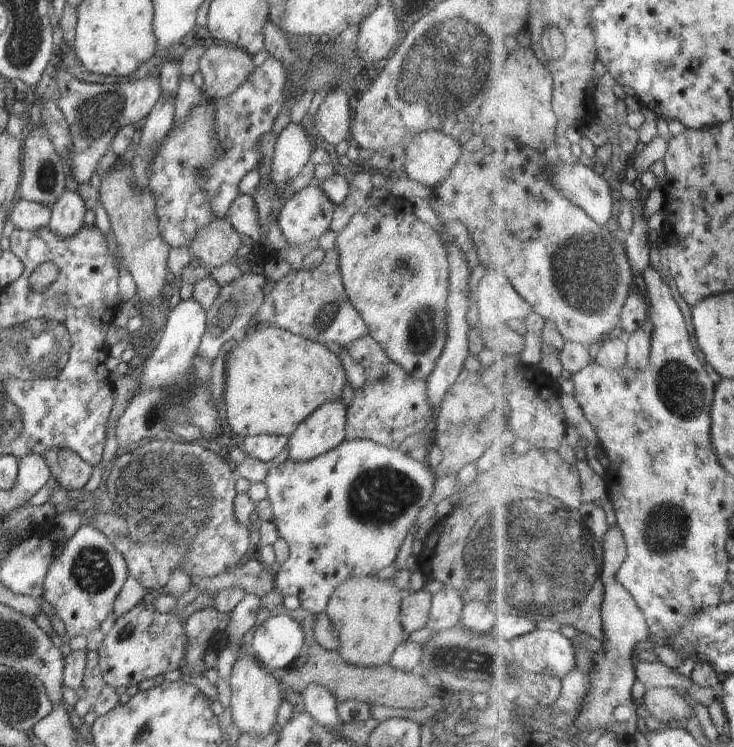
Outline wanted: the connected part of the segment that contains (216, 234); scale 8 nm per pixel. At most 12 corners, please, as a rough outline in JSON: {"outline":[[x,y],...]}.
{"outline":[[226,218],[198,230],[189,249],[210,269],[228,263],[241,235]]}

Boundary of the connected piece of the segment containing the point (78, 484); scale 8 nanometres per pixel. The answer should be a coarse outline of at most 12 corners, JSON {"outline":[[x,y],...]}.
{"outline":[[66,448],[42,456],[64,490],[82,490],[94,467]]}

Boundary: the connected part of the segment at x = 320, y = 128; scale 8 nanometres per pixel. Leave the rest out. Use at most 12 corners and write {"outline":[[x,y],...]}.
{"outline":[[347,89],[325,96],[313,128],[335,147],[350,139]]}

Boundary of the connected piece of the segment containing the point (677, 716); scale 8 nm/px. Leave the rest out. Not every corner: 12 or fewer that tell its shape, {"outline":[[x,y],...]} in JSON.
{"outline":[[677,687],[648,689],[646,712],[660,722],[688,723],[694,706]]}

